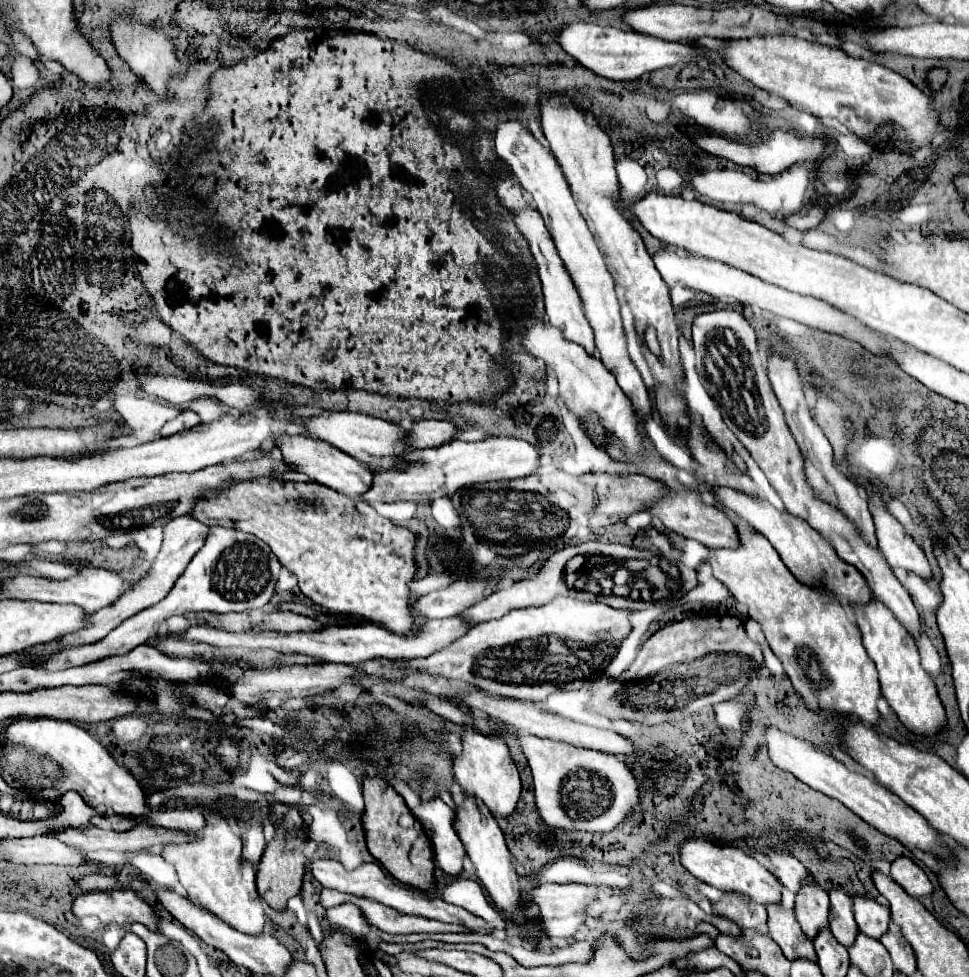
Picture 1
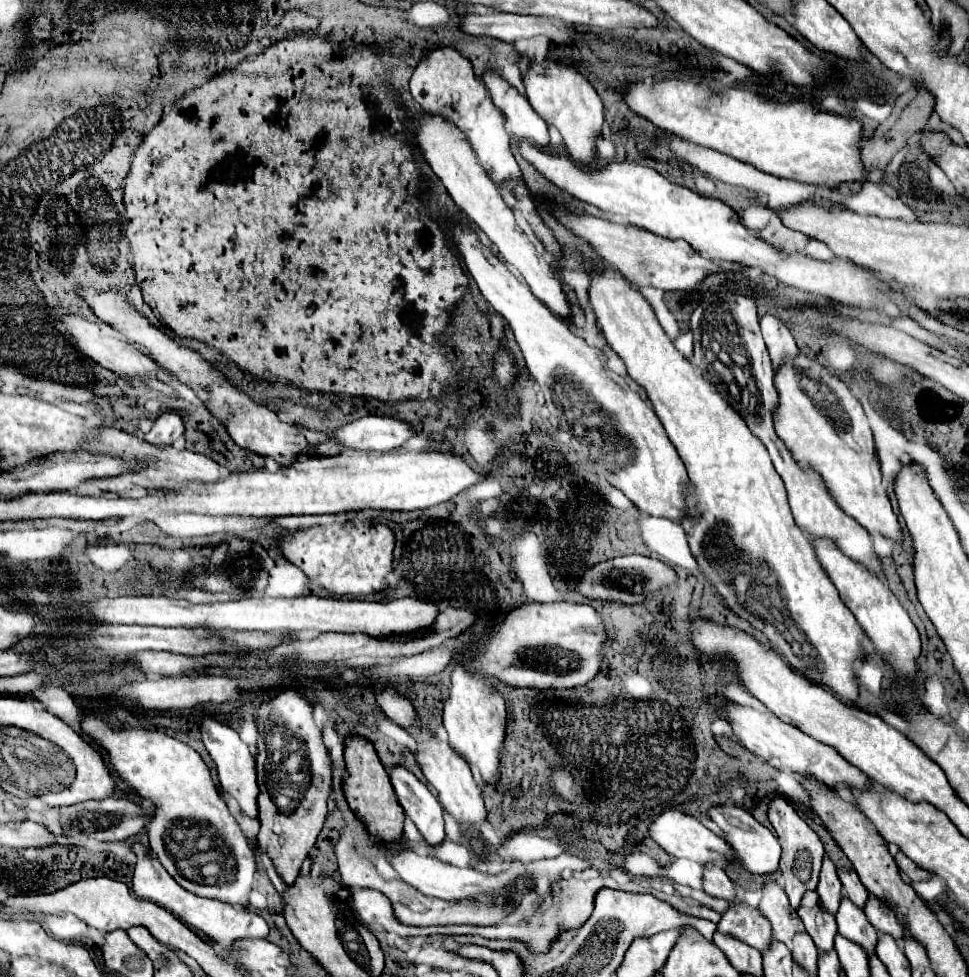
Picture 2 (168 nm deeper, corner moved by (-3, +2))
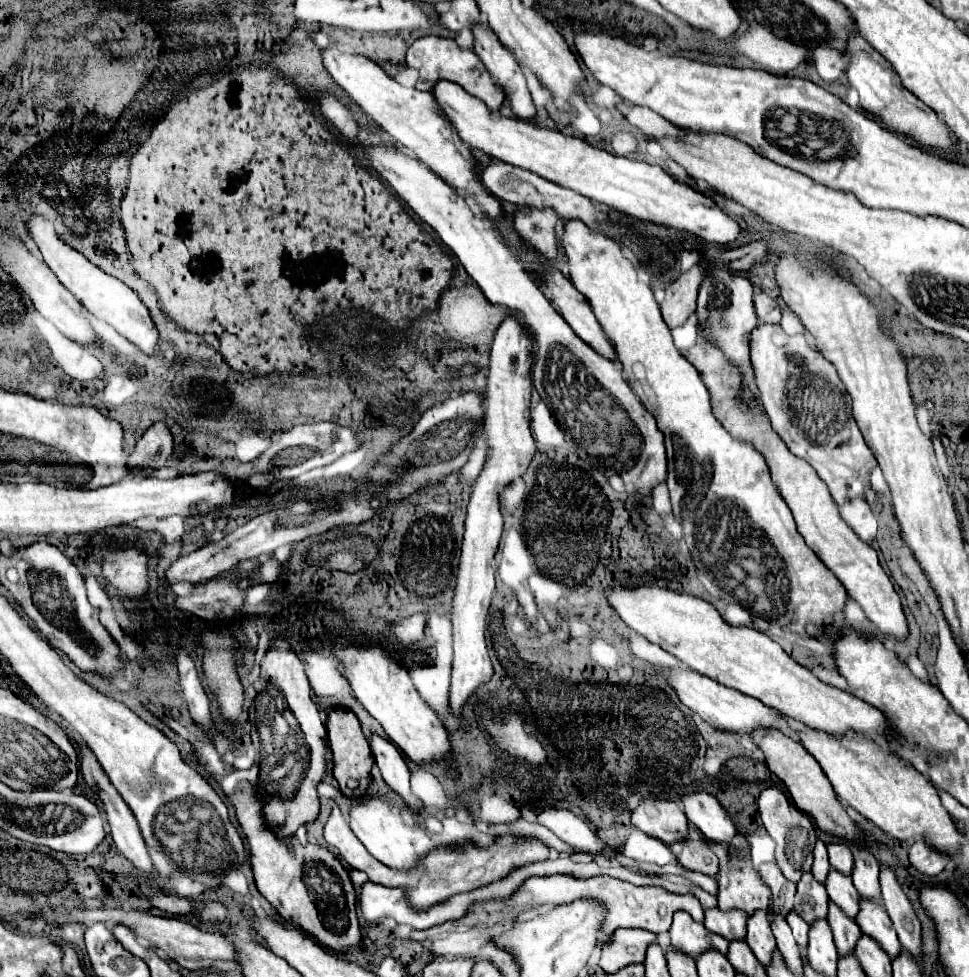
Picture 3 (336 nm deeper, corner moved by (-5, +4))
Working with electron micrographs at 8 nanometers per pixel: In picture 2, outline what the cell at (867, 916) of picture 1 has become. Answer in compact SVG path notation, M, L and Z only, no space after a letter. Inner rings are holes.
M839 870L839 880L843 884L843 890L847 894L847 898L857 906L857 908L865 908L869 902L869 892L867 888L859 882L857 874L853 870Z

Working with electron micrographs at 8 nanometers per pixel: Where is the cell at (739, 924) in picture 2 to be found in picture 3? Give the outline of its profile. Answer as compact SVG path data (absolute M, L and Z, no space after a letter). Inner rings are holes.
M745 836L739 840L739 846L731 850L727 868L719 866L717 886L719 886L717 900L721 910L741 908L745 914L755 912L757 908L767 910L771 892L761 880L759 872L753 868L749 842Z

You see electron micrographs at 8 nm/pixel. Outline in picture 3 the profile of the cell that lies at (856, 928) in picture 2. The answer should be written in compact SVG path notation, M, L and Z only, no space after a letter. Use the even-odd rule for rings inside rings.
M829 870L827 874L827 880L825 880L825 888L827 888L827 894L829 898L849 916L849 918L855 918L857 916L857 900L859 900L859 894L857 890L853 888L853 882L851 882L851 876L845 876L841 874L839 870Z

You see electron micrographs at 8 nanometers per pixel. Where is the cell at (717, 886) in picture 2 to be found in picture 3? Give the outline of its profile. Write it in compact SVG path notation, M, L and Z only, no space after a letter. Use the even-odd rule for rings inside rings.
M685 838L683 842L679 842L679 846L673 844L671 850L677 856L681 866L685 866L689 870L705 872L705 874L709 874L713 878L717 876L719 860L709 850L709 846L707 846L707 842L703 838Z

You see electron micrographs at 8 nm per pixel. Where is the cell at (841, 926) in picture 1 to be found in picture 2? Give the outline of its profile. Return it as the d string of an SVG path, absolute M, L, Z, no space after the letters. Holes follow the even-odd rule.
M825 856L823 858L823 868L821 868L821 878L819 878L819 886L817 886L817 894L819 894L819 902L821 906L837 916L837 910L839 910L839 904L841 904L841 888L843 884L839 882L839 876L837 876L837 868L833 866L833 862Z

